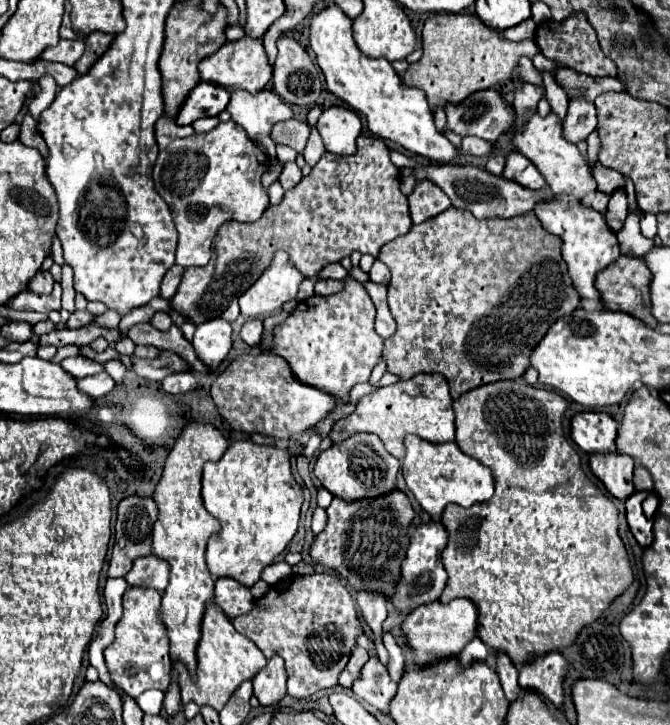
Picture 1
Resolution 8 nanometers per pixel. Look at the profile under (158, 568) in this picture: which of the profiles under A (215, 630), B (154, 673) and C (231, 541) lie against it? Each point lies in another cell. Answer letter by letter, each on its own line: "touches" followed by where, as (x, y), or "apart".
A: apart
B: touches (147, 587)
C: apart

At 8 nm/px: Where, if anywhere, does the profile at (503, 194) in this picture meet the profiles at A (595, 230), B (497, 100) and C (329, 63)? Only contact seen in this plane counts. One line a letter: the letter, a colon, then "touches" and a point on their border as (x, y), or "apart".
A: touches (541, 201)
B: apart
C: touches (444, 163)

